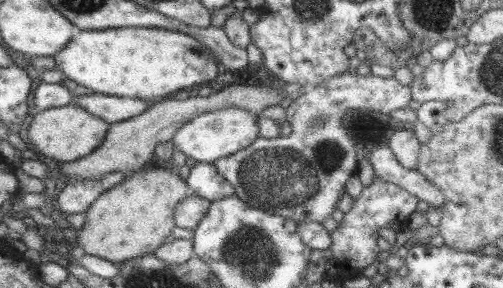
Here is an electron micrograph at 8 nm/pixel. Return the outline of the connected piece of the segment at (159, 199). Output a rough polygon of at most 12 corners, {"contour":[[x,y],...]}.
{"contour":[[164,164],[90,206],[77,244],[114,264],[155,254],[190,194]]}

